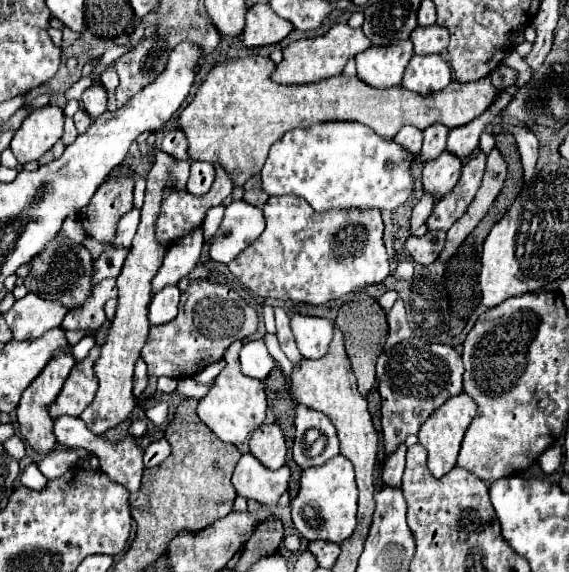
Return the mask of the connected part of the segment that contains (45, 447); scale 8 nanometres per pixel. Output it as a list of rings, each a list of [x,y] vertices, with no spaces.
[[[66,346],[66,350],[58,350],[58,354],[54,354],[54,358],[46,364],[46,368],[40,372],[40,376],[22,392],[20,404],[16,408],[18,426],[20,426],[20,432],[22,432],[22,438],[26,440],[26,444],[30,444],[32,452],[36,452],[40,456],[50,454],[56,446],[56,440],[54,440],[54,434],[52,434],[52,418],[48,416],[46,406],[54,402],[54,398],[58,396],[64,380],[68,378],[70,370],[74,366],[76,366],[76,360],[74,360],[74,354],[72,354],[72,346]]]

